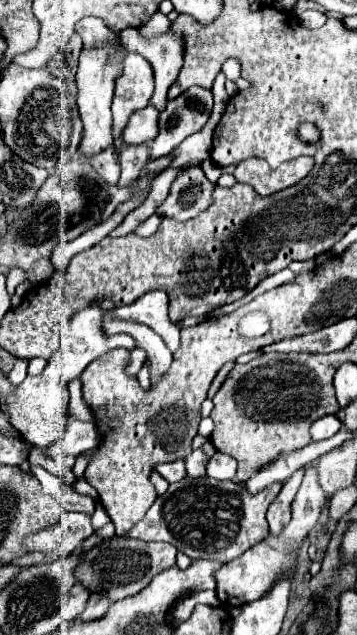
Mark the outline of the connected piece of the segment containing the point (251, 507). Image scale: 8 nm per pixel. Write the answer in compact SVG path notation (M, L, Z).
M183 478L169 484L163 496L157 496L145 518L135 526L127 538L141 538L145 542L169 542L189 558L209 558L229 562L241 556L249 546L255 546L269 534L265 512L279 494L283 482L267 486L259 494L247 494L241 482L203 478Z

